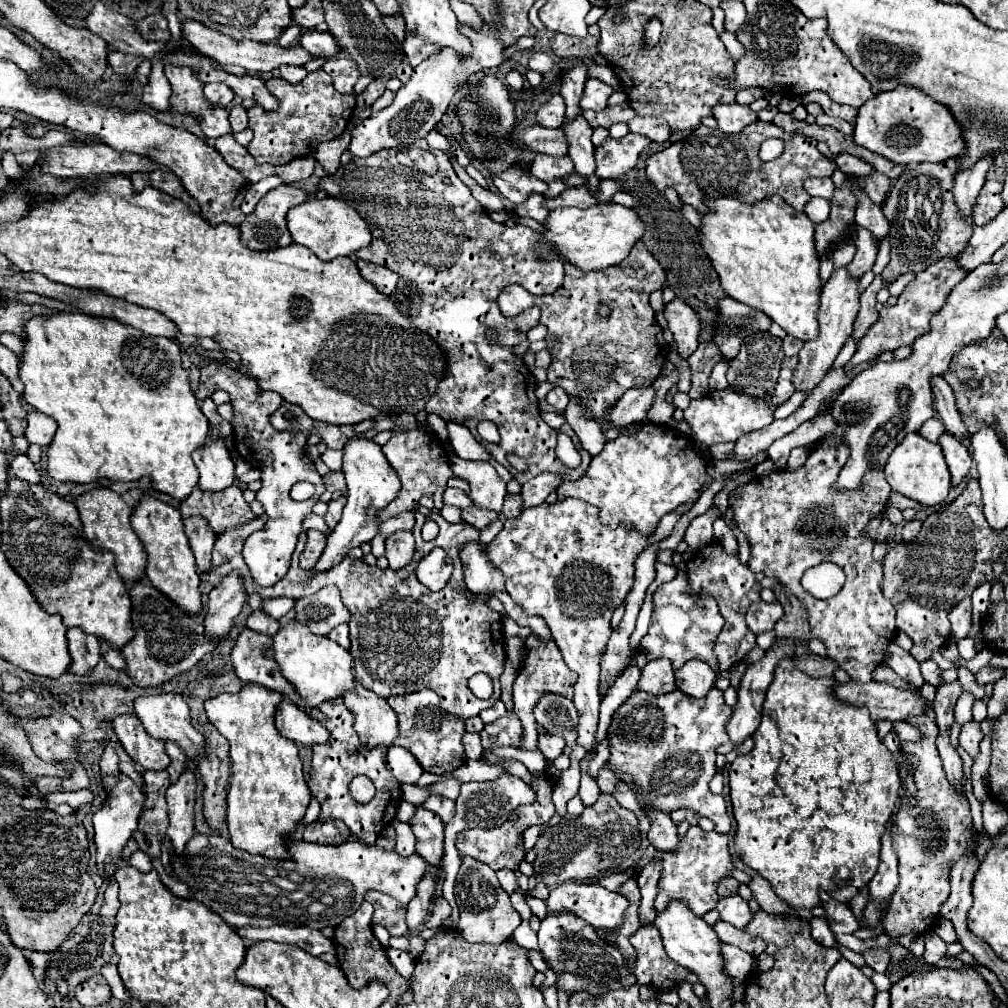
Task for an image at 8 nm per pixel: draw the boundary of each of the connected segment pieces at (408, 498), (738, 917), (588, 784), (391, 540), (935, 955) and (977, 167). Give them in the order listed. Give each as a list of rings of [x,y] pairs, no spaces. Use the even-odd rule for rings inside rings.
[[[403,425],[397,429],[393,427],[391,439],[383,445],[383,453],[389,461],[389,465],[395,469],[395,473],[401,479],[401,491],[399,491],[397,499],[391,505],[387,505],[387,509],[383,509],[379,513],[379,517],[377,517],[379,521],[385,521],[385,517],[395,517],[395,515],[405,513],[405,511],[413,511],[415,505],[419,503],[421,495],[435,493],[439,487],[447,487],[447,481],[451,477],[455,477],[451,473],[451,467],[447,465],[447,453],[441,447],[439,439],[431,437],[429,433],[425,433],[417,425],[413,425],[413,427]]]
[[[731,895],[731,897],[721,899],[717,903],[717,911],[721,913],[723,921],[727,921],[729,925],[733,925],[737,929],[747,927],[747,921],[751,921],[751,917],[753,917],[747,901],[743,901],[739,895]]]
[[[583,759],[581,761],[581,787],[579,787],[579,797],[581,797],[581,801],[583,801],[583,805],[585,807],[589,807],[589,805],[593,805],[595,801],[597,801],[597,797],[601,795],[599,793],[599,787],[597,787],[597,783],[595,783],[595,779],[593,777],[589,777],[585,771],[587,771],[587,763],[589,763],[591,759]]]
[[[397,531],[391,537],[387,537],[385,557],[391,569],[405,567],[413,559],[413,553],[415,553],[415,537],[411,531]]]
[[[927,933],[925,935],[925,953],[923,953],[923,961],[929,965],[935,965],[937,961],[941,961],[945,957],[947,951],[947,943],[937,935],[937,933]]]
[[[991,155],[983,157],[971,169],[959,171],[959,175],[955,177],[955,187],[953,187],[955,203],[957,203],[961,217],[967,219],[967,221],[971,221],[971,209],[975,205],[975,197],[979,195],[979,191],[985,183],[985,173],[987,173],[991,163],[993,163]]]

